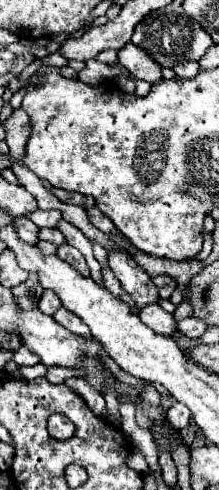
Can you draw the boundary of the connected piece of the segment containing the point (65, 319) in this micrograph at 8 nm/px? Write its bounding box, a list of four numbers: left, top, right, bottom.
[54,308,92,338]

